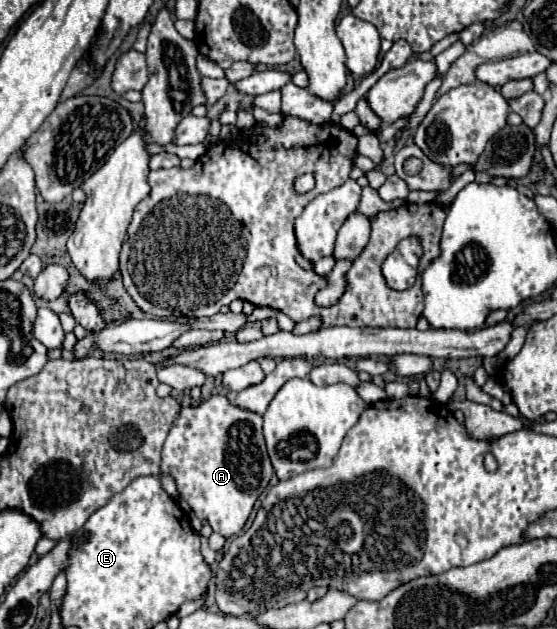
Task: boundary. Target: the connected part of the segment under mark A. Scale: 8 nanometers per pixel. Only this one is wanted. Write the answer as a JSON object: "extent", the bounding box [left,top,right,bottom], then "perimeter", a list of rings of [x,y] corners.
{"extent":[160,395,274,537],"perimeter":[[[212,395],[208,401],[196,407],[182,407],[174,427],[166,437],[160,469],[162,473],[172,473],[180,497],[190,505],[190,509],[196,513],[198,519],[208,521],[210,527],[224,537],[238,535],[254,507],[254,501],[274,475],[262,435],[262,417],[252,411],[238,409],[222,395]]]}

